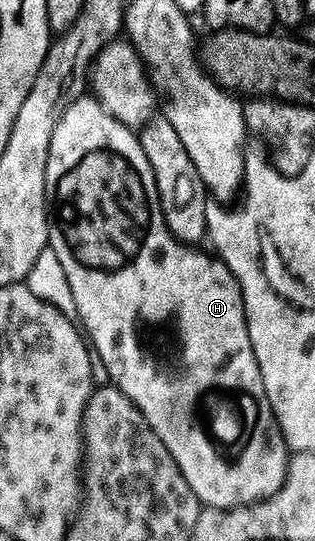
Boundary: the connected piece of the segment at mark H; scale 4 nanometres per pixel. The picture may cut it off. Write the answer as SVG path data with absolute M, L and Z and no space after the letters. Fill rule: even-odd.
M82 96L75 100L75 104L71 104L63 112L63 116L59 116L59 124L55 124L55 132L51 132L51 148L47 152L47 168L45 169L45 179L47 180L47 192L45 199L49 202L49 244L48 247L53 249L59 261L63 264L64 275L67 276L67 285L71 288L71 295L74 301L74 312L76 321L79 323L80 329L83 331L92 353L95 355L99 366L108 374L108 381L123 392L123 396L127 396L127 400L131 400L131 404L135 404L135 408L139 408L139 412L143 412L143 416L147 420L147 424L151 424L151 428L155 432L155 436L159 436L159 440L163 440L163 444L167 448L167 452L171 452L171 456L175 460L175 464L179 464L179 472L183 472L183 480L187 480L187 484L191 484L191 492L195 492L195 496L201 501L202 507L211 509L229 509L233 510L236 506L249 506L255 502L263 501L265 498L271 497L275 492L279 492L279 488L285 482L285 473L289 467L289 459L291 451L285 444L285 438L281 435L281 429L277 423L277 417L273 415L271 404L267 400L267 392L263 388L263 376L259 372L259 364L255 360L255 352L251 348L251 336L247 332L247 320L245 319L245 309L243 308L243 296L239 284L235 280L235 276L224 266L220 258L212 253L204 254L203 251L197 250L196 245L180 242L175 238L172 232L167 228L165 217L161 211L161 206L157 203L157 189L155 188L155 176L151 172L151 164L147 164L147 156L143 156L143 148L141 147L141 139L130 127L124 126L119 120L115 120L115 116L111 116L111 112L107 112L107 108L103 108L103 104L99 104L96 98L92 96Z

